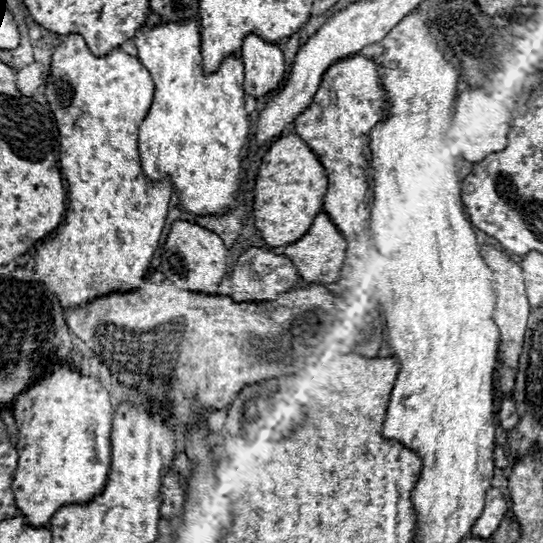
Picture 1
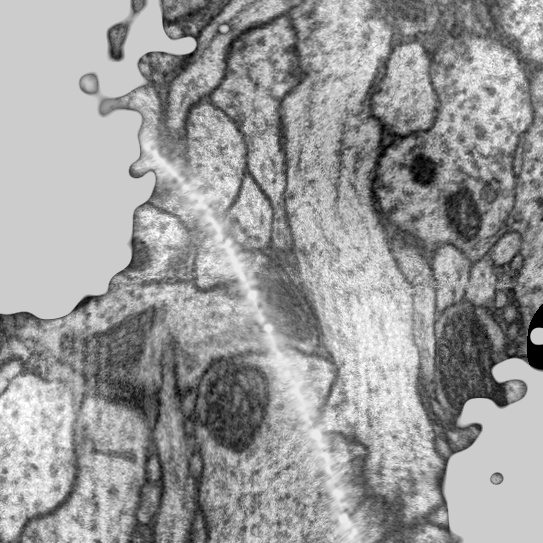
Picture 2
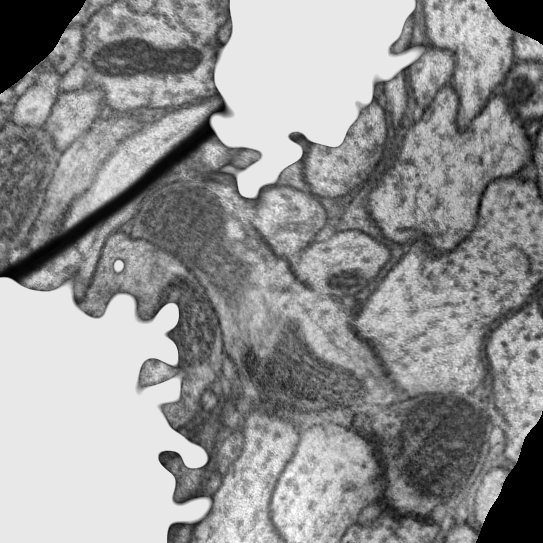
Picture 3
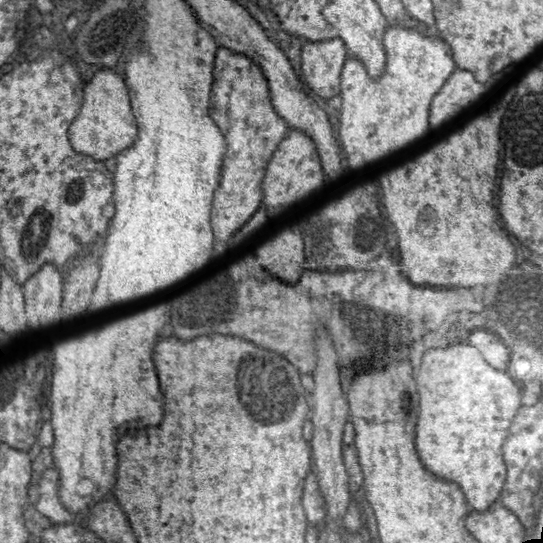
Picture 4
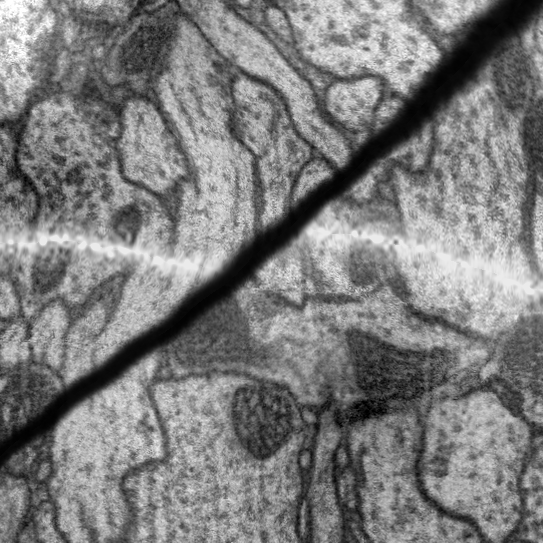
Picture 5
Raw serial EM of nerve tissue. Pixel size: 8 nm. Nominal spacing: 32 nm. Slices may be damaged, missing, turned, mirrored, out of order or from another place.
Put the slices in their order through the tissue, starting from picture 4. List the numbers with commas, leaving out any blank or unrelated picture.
4, 2, 5, 1, 3

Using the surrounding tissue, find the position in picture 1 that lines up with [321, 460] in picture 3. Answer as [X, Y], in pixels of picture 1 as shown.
[83, 422]

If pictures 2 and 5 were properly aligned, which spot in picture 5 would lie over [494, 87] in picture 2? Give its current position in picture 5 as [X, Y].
[55, 136]

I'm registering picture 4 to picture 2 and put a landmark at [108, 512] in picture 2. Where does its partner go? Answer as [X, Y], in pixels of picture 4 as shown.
[386, 476]

